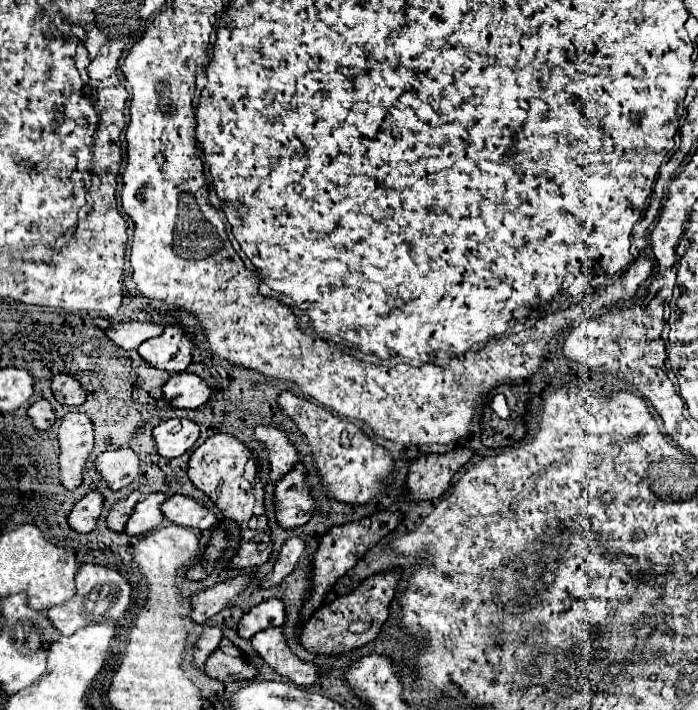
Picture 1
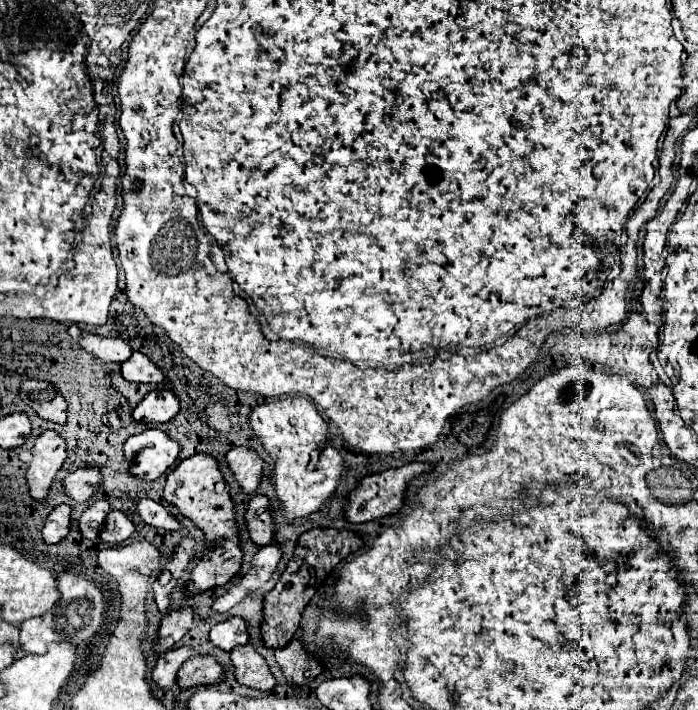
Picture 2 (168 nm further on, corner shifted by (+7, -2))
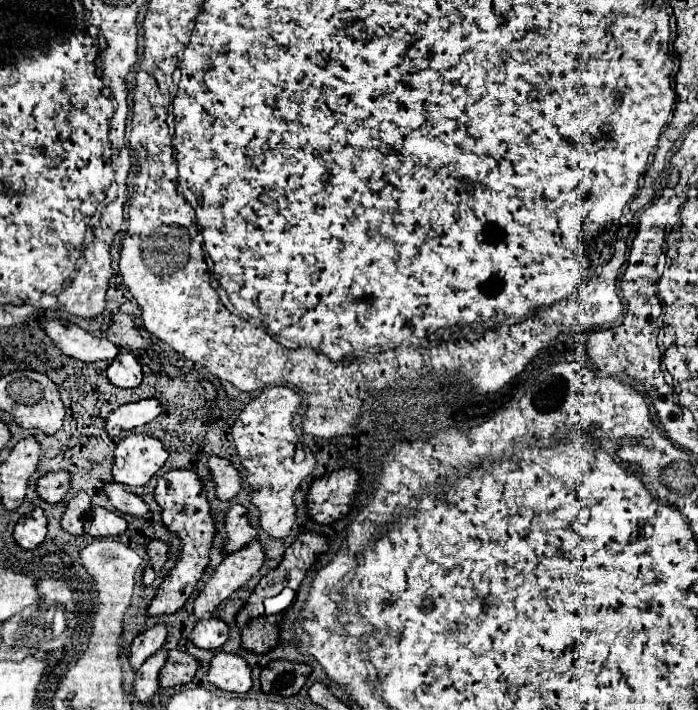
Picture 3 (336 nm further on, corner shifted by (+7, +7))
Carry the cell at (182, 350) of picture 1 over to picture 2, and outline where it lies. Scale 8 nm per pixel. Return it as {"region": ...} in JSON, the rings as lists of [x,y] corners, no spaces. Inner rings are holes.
{"region":[[[133,353],[131,359],[121,363],[121,377],[129,383],[163,383],[165,375],[157,369],[147,355]]]}

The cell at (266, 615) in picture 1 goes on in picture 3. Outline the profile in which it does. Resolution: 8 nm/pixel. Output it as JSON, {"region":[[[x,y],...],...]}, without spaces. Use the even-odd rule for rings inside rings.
{"region":[[[217,616],[211,618],[203,618],[197,622],[195,630],[191,632],[189,640],[193,644],[197,644],[199,648],[207,648],[207,650],[215,650],[219,646],[223,646],[229,640],[229,626],[227,622],[223,622]]]}

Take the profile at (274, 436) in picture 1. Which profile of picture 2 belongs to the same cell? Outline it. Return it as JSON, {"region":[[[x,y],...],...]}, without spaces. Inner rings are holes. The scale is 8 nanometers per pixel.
{"region":[[[235,447],[227,453],[225,457],[231,473],[235,475],[239,487],[241,487],[241,493],[243,495],[251,495],[259,481],[261,481],[261,469],[263,469],[263,459],[247,449],[247,447]]]}

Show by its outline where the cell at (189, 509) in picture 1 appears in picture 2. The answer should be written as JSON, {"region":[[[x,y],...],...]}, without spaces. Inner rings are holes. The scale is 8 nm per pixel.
{"region":[[[141,499],[135,503],[135,513],[143,519],[143,523],[157,527],[157,529],[181,529],[179,521],[175,517],[171,517],[165,507],[153,499]]]}

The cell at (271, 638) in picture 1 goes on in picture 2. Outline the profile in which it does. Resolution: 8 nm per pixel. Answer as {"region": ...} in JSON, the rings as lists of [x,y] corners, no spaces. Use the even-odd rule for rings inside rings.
{"region":[[[251,643],[231,649],[231,663],[235,667],[237,683],[259,691],[269,691],[275,687],[275,679],[265,659],[255,651]]]}

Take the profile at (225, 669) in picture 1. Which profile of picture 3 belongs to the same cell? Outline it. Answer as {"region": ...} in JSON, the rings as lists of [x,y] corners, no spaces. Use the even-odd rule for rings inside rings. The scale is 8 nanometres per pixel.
{"region":[[[171,650],[167,664],[163,666],[163,670],[159,672],[159,684],[163,688],[167,686],[181,686],[181,684],[189,684],[195,676],[195,672],[199,670],[201,662],[195,660],[193,656],[179,652],[179,650]]]}

